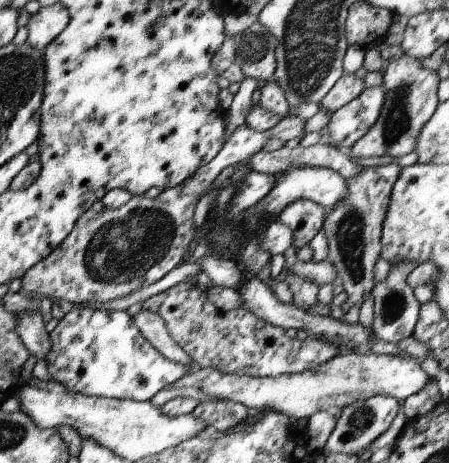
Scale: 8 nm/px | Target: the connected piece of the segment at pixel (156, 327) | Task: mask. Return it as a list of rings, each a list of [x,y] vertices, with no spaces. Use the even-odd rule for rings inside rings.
[[[140,309],[134,317],[132,317],[136,329],[142,333],[142,337],[166,359],[174,361],[174,363],[182,363],[186,367],[190,367],[190,363],[194,363],[190,359],[188,353],[184,353],[170,337],[164,319],[156,313],[156,311],[148,311],[148,309]]]

